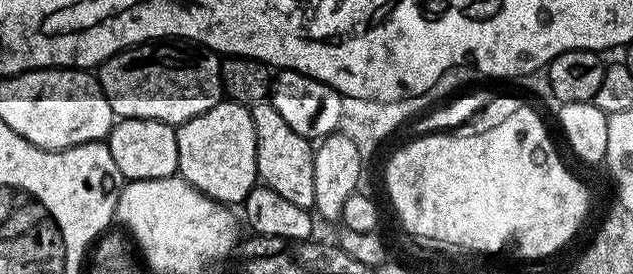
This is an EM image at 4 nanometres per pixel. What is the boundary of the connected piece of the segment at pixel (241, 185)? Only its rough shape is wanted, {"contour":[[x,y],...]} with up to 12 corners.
{"contour":[[248,105],[176,126],[177,173],[240,206],[259,184]]}

